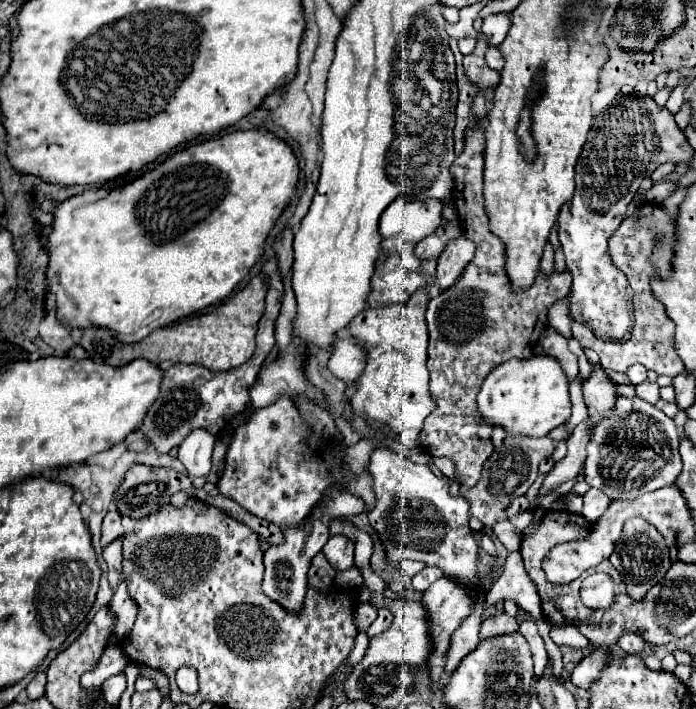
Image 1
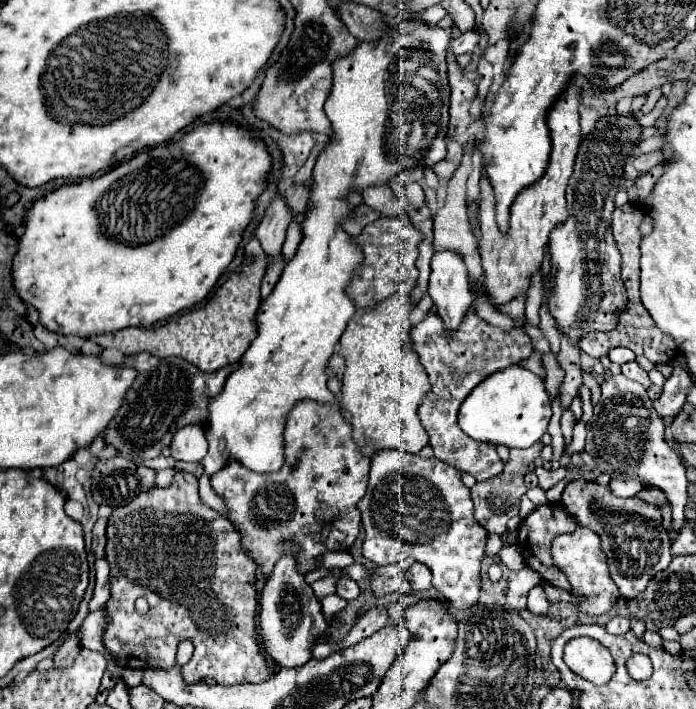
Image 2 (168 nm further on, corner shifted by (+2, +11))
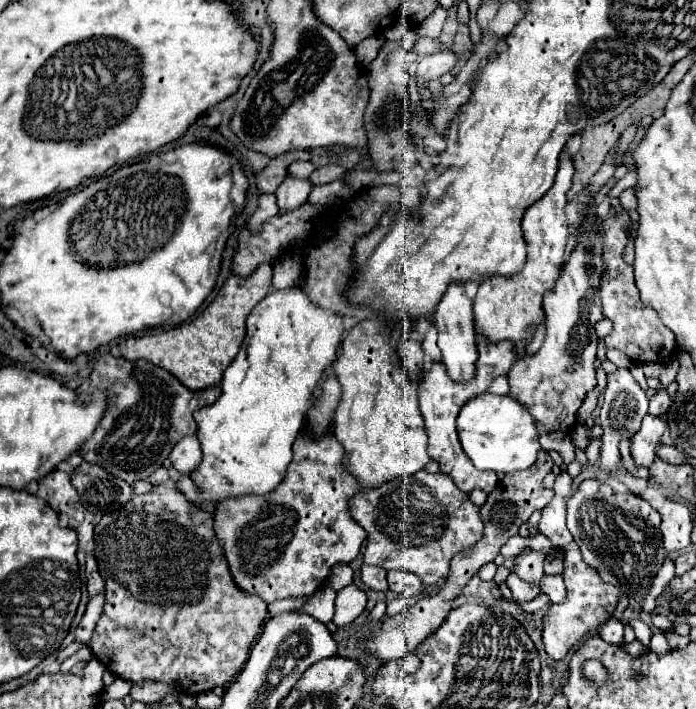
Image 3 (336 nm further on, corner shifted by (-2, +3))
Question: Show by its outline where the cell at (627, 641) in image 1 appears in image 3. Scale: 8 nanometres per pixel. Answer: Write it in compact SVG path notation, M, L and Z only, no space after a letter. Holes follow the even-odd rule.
M611 618L611 620L607 620L607 622L601 626L599 636L601 636L605 642L609 642L609 644L621 644L621 642L623 642L623 628L625 628L625 626L623 626L619 620Z

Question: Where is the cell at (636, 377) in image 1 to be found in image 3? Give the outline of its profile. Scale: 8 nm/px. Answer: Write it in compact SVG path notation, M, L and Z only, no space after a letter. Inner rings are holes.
M607 350L607 360L611 360L617 368L629 368L631 366L631 360L619 350Z

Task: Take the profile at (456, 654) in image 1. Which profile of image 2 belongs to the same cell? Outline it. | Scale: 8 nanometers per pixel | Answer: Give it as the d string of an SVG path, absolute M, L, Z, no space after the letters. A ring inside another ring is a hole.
M381 450L371 458L367 494L359 500L357 508L365 528L361 552L369 562L387 566L413 558L429 566L433 588L455 608L471 610L475 606L481 592L479 566L487 534L475 522L469 488L461 482L461 474L453 466L437 458Z

